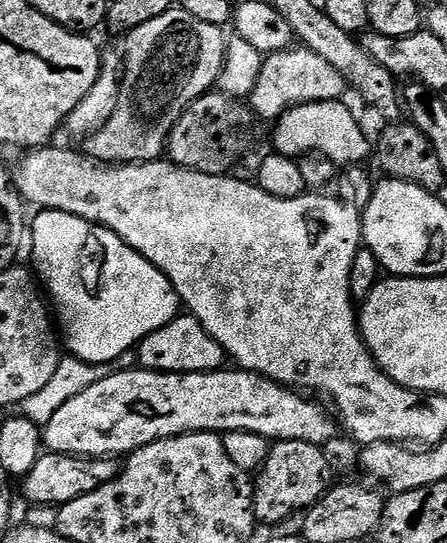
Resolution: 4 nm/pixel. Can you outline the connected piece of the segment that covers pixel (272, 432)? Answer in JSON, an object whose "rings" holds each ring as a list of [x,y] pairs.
{"rings":[[[127,370],[112,374],[108,378],[104,378],[104,382],[96,382],[96,386],[88,386],[88,390],[84,390],[84,394],[76,394],[76,398],[72,398],[72,402],[66,402],[53,409],[54,414],[51,416],[50,421],[44,424],[42,428],[43,445],[45,445],[49,451],[59,452],[65,456],[122,458],[129,453],[135,452],[137,448],[143,448],[157,440],[167,440],[173,436],[186,436],[190,432],[216,432],[225,434],[227,432],[235,432],[236,430],[248,430],[252,434],[260,434],[266,437],[266,439],[271,442],[295,440],[296,442],[312,442],[319,446],[329,445],[329,440],[332,439],[334,435],[339,435],[340,425],[337,419],[335,419],[329,411],[326,413],[325,410],[321,408],[323,405],[319,403],[317,399],[311,398],[301,391],[286,388],[283,384],[278,384],[276,381],[264,378],[255,372],[244,372],[241,370],[233,370],[234,372],[226,371],[227,370],[219,370],[217,372],[147,372],[145,370]]]}

